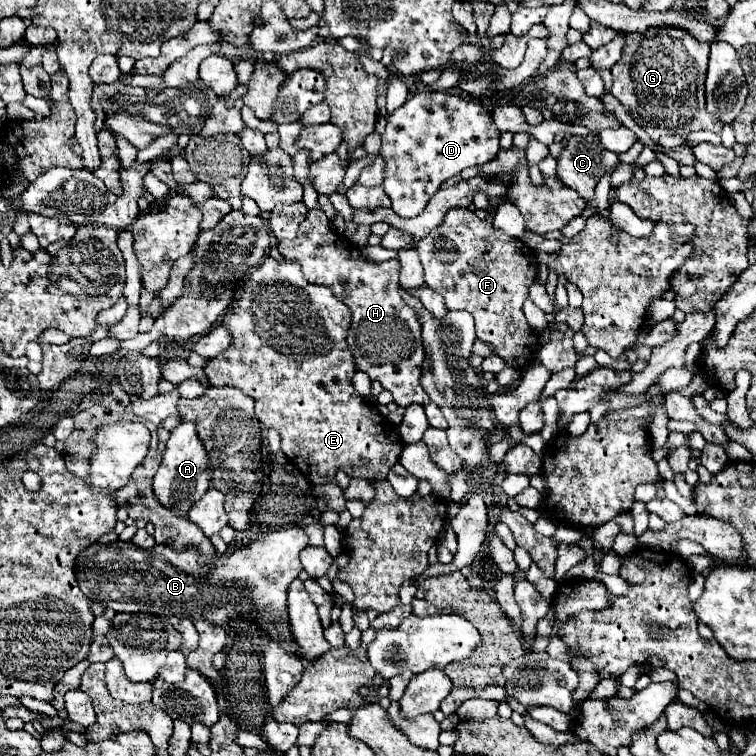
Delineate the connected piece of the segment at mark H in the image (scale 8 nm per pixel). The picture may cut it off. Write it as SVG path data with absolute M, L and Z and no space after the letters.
M308 210L306 220L298 228L298 236L294 240L280 240L278 252L290 262L300 262L308 282L328 286L334 296L350 308L352 322L346 342L358 370L390 390L398 406L426 404L428 394L420 384L424 362L420 322L416 312L402 298L398 284L400 262L388 260L382 264L368 264L354 244L328 226L328 218L322 210Z

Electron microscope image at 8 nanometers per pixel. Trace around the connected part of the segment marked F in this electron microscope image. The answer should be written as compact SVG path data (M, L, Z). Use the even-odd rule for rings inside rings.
M450 208L450 212L446 212L442 224L438 228L434 228L434 232L428 232L428 236L424 236L422 240L410 240L408 232L390 228L388 234L382 238L382 246L388 250L394 250L394 252L414 246L422 260L422 266L424 266L426 284L434 292L444 296L446 308L470 312L476 320L476 336L484 342L490 342L494 346L494 352L500 358L504 358L508 362L508 366L514 366L514 368L530 366L530 362L536 358L536 352L540 346L538 332L534 332L528 326L524 312L522 312L522 304L528 298L528 288L534 284L534 280L538 276L538 260L536 260L532 248L528 248L522 240L508 236L506 232L496 230L492 226L492 222L478 218L470 208Z

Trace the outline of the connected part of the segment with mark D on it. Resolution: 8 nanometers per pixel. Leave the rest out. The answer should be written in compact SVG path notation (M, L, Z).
M432 90L418 92L412 98L408 98L404 106L394 110L386 120L388 124L386 124L386 132L382 134L382 148L380 148L380 154L386 160L386 178L382 186L392 200L392 210L402 218L418 216L428 204L428 200L434 196L434 192L438 192L442 182L446 182L448 178L460 174L470 166L476 164L482 166L490 162L500 150L498 146L500 132L492 122L490 110L484 108L480 102L466 100L454 94L432 92Z

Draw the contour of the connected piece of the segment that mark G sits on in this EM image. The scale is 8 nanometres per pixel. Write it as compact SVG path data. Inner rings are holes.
M674 26L648 28L644 34L626 34L622 58L612 66L614 84L610 92L654 142L666 134L666 124L676 124L674 128L680 134L694 132L692 128L722 128L722 122L706 112L704 80L708 50L710 44L700 44L686 30Z

